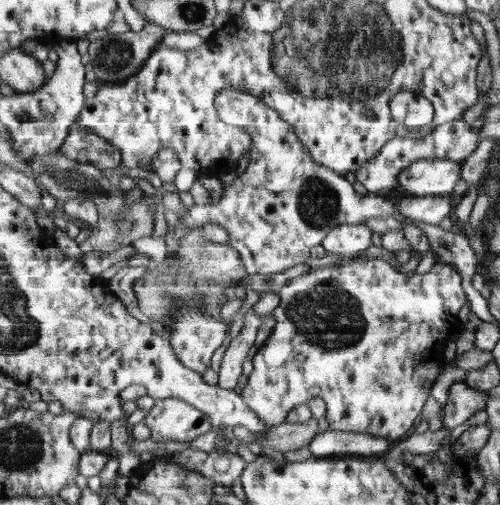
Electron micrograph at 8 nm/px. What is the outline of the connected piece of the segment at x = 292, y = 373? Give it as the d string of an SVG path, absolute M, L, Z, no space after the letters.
M362 258L343 259L341 264L334 264L317 270L312 269L304 275L290 279L290 282L284 288L281 288L278 294L280 303L271 314L276 319L274 330L270 337L266 339L264 346L258 349L258 353L254 356L247 385L241 391L244 400L252 407L252 410L256 411L258 417L270 426L286 423L286 418L288 418L291 410L319 396L325 405L324 417L328 422L329 431L370 433L390 442L402 440L411 434L415 428L416 418L421 416L421 412L426 406L426 400L430 398L434 382L437 381L439 374L447 365L444 360L446 343L455 332L461 334L462 325L460 318L458 318L458 312L464 308L466 302L469 302L469 298L463 287L463 276L457 268L453 265L436 262L428 273L408 277L406 274L398 272L395 266L390 266L382 258L371 260L362 260Z

